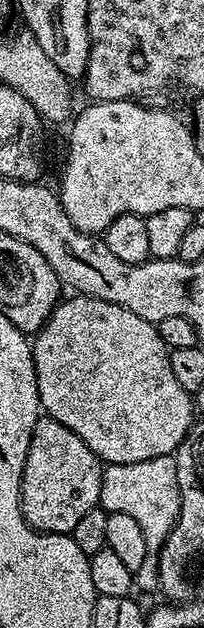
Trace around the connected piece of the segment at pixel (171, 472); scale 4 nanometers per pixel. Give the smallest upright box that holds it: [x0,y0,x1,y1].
[98,456,180,554]

